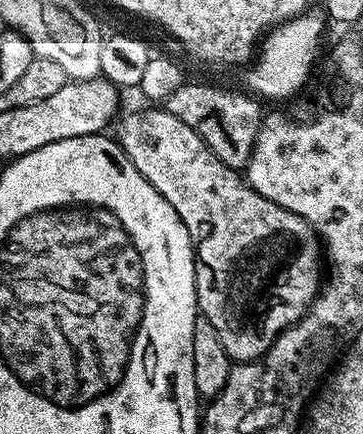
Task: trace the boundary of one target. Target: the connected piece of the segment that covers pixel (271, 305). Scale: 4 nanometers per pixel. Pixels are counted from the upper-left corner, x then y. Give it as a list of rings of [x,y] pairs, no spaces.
[[[164,107],[148,108],[152,109],[140,109],[137,113],[126,114],[127,112],[125,112],[119,118],[121,121],[116,133],[114,132],[115,140],[120,142],[122,151],[130,159],[130,163],[134,163],[134,167],[138,167],[138,171],[142,171],[142,175],[158,190],[162,199],[166,199],[166,203],[170,203],[170,207],[174,207],[174,211],[178,211],[182,223],[186,223],[186,231],[192,236],[192,248],[196,250],[196,308],[199,316],[210,319],[210,327],[214,327],[218,339],[222,339],[222,347],[226,347],[226,355],[230,355],[233,362],[259,361],[265,351],[276,342],[276,336],[281,331],[289,329],[297,321],[302,320],[321,292],[322,242],[312,225],[306,223],[306,219],[286,211],[286,207],[278,207],[278,203],[270,203],[270,199],[258,195],[258,191],[251,189],[247,180],[237,170],[226,167],[226,163],[222,163],[222,159],[218,159],[218,155],[214,155],[214,151],[210,151],[210,147],[206,147],[206,143],[201,137],[193,129],[186,127],[186,123],[182,123],[182,119],[178,119],[178,115],[170,115],[167,108]]]

